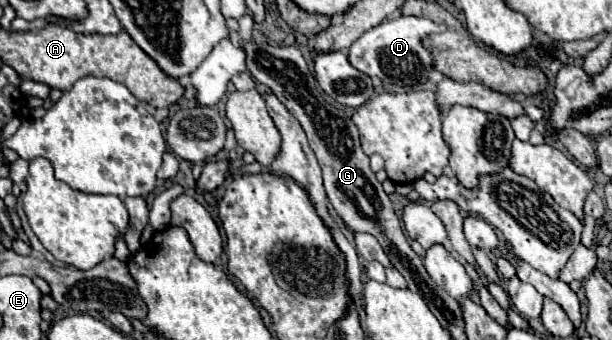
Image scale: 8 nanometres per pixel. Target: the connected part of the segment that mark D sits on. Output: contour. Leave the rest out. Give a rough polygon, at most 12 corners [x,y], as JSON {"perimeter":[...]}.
{"perimeter":[[398,16],[350,46],[356,70],[416,86],[434,68],[422,38],[442,32]]}

